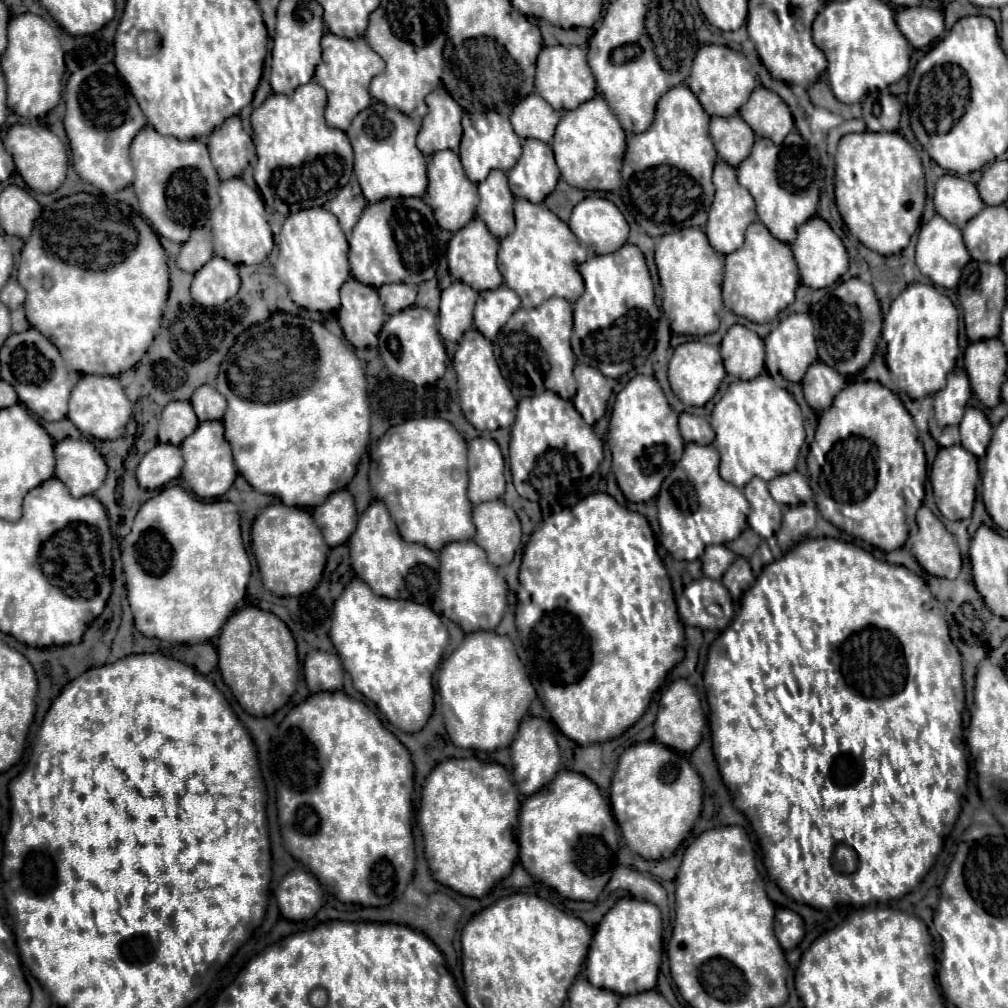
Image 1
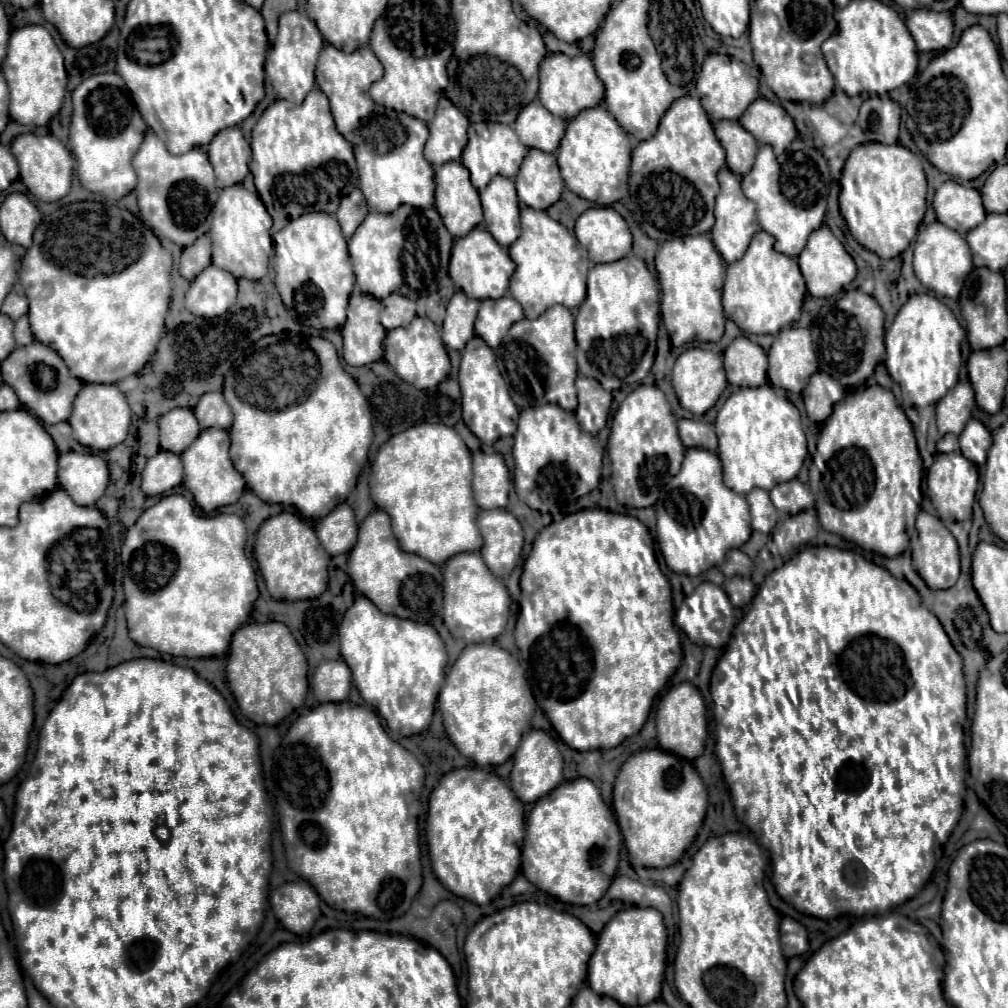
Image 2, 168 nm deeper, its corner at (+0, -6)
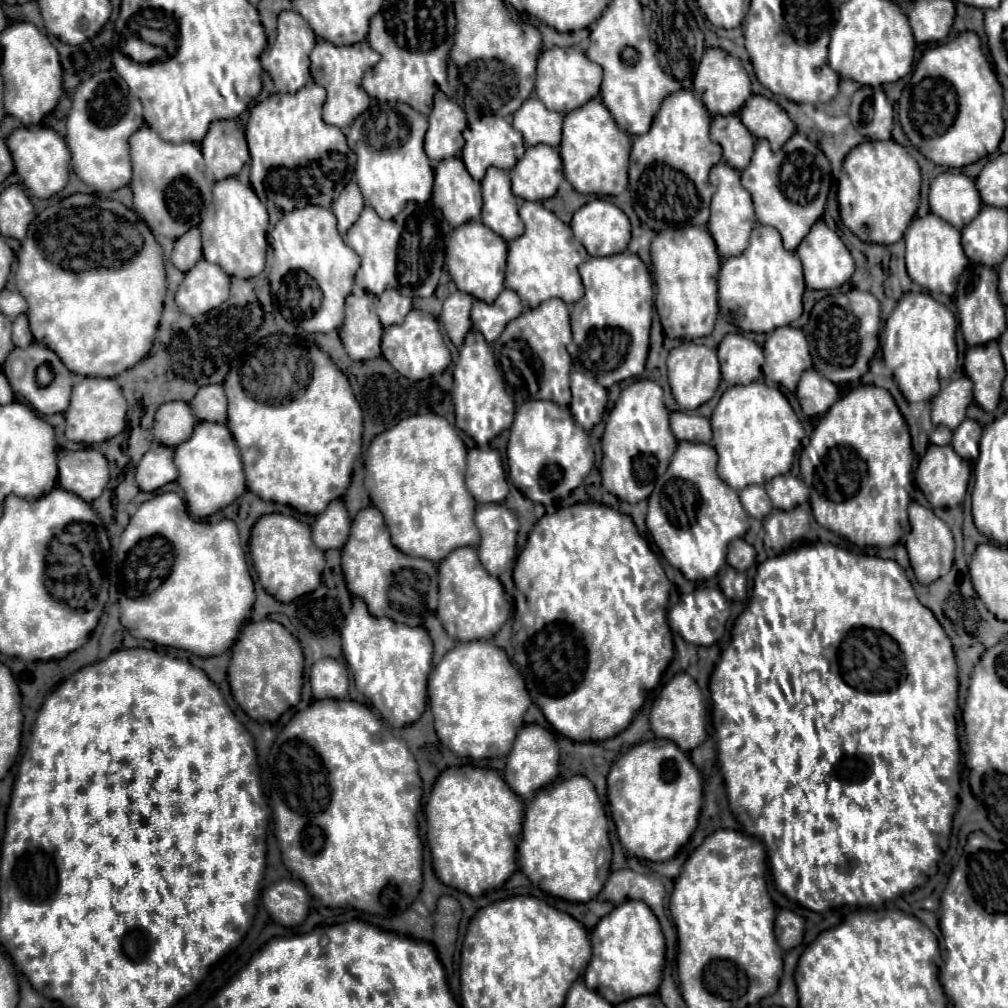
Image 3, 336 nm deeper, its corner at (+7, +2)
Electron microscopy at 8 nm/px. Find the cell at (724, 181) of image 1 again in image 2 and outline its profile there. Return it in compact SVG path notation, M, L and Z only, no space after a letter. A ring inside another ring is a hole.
M724 167L718 173L718 181L720 181L720 193L716 197L716 207L714 207L716 223L710 231L710 237L712 237L714 247L718 249L718 253L724 257L724 261L734 263L748 249L748 243L750 243L752 235L756 235L760 231L758 221L756 221L756 205L750 199L744 197L742 187L740 187L740 177L736 173L732 173Z

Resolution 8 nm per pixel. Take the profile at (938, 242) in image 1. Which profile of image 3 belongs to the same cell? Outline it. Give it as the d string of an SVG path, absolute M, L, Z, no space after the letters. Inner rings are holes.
M929 213L927 217L915 217L911 221L911 225L905 231L905 243L907 243L905 261L907 261L909 277L917 285L921 285L929 291L953 295L955 287L957 287L957 279L969 263L965 251L961 247L961 231L955 229L953 225L945 223L941 217Z

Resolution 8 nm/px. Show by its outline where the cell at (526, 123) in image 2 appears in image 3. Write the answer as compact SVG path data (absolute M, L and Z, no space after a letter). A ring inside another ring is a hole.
M529 97L515 113L513 127L523 135L527 145L545 143L557 147L561 143L561 123L563 115L545 109L537 97Z

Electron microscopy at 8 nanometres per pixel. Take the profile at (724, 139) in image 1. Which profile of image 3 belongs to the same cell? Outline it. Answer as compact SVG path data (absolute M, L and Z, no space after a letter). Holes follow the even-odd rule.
M715 115L711 119L711 139L721 145L725 163L739 171L749 165L755 139L737 115Z

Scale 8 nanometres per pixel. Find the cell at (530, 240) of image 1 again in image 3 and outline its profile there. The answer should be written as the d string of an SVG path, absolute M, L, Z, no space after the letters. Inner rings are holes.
M523 203L519 215L525 223L525 231L521 237L509 241L505 287L513 289L527 309L537 307L541 301L551 297L559 297L565 303L575 303L577 299L581 299L583 287L577 267L589 255L575 241L571 227L565 225L555 213L547 211L541 203Z

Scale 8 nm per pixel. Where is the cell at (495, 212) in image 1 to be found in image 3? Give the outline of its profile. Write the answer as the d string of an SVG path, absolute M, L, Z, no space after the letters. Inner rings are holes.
M489 167L485 179L481 181L481 193L483 223L505 241L511 241L521 235L523 223L517 215L517 197L511 191L509 173L497 167Z

